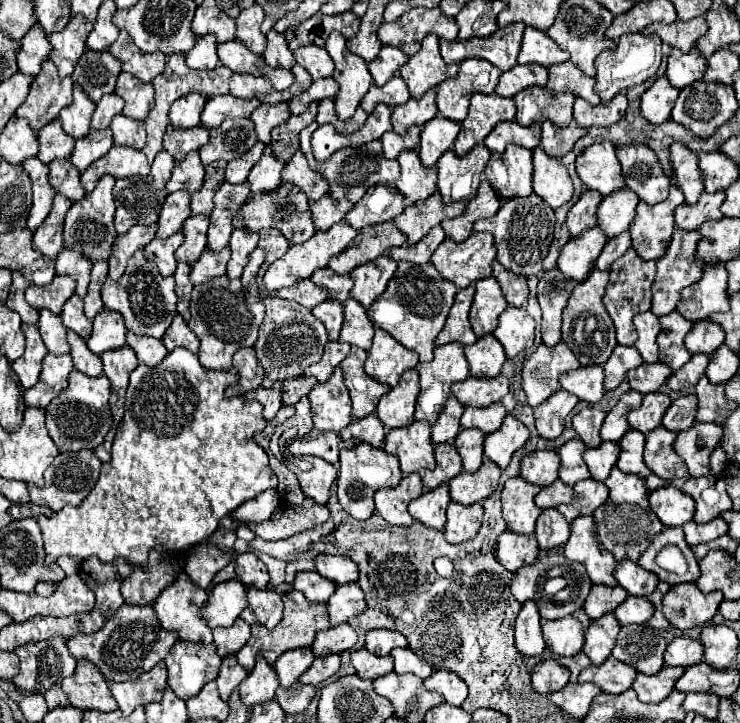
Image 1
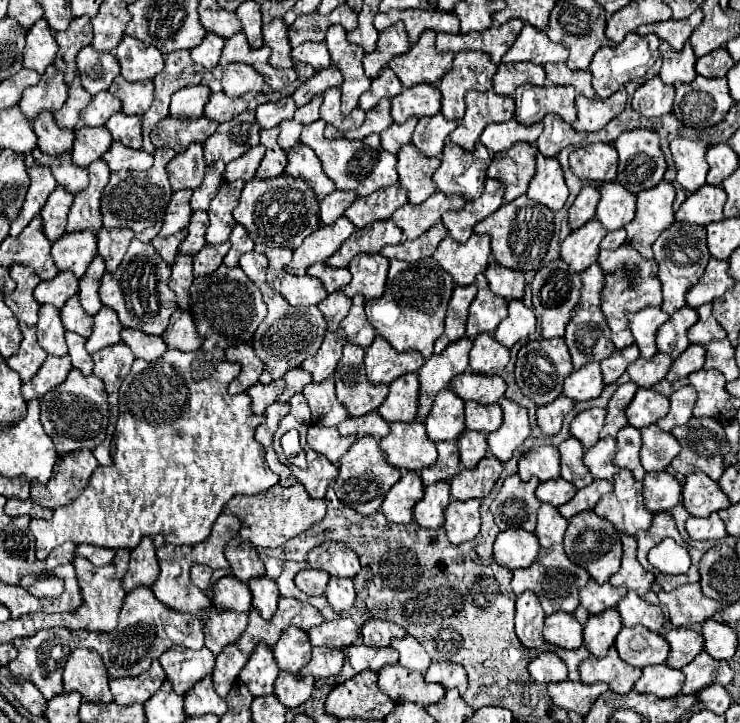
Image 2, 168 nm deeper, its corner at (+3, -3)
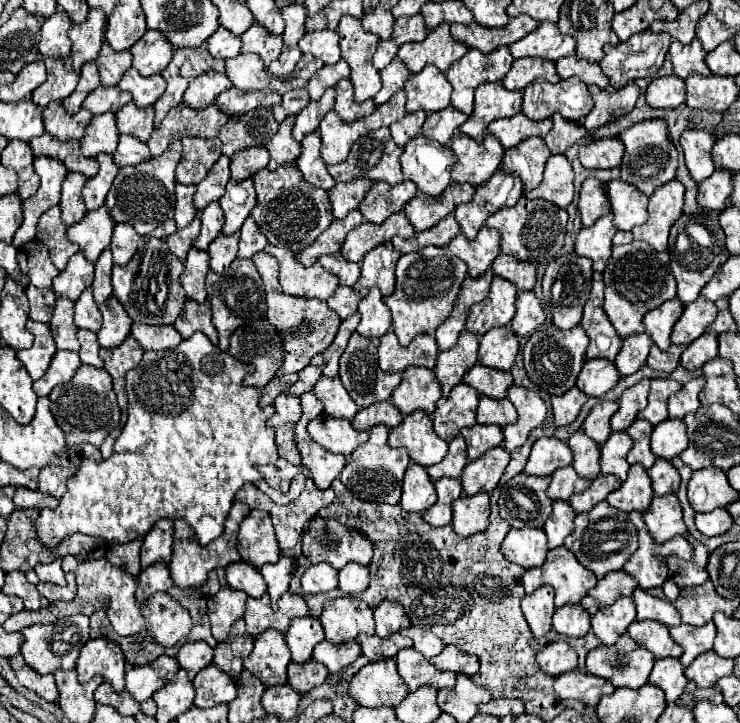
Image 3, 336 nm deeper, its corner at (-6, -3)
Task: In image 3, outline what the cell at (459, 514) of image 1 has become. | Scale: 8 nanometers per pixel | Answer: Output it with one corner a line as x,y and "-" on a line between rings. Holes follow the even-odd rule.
479,493
473,497
459,497
453,503
453,529
459,537
481,533
489,525
489,495

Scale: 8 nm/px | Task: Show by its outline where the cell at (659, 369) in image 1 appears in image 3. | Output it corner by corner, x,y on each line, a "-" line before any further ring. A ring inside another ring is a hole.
651,345
651,353
647,357
647,367
663,373
671,373
681,359
681,353
685,351
685,345
671,345
667,351
661,351
659,347

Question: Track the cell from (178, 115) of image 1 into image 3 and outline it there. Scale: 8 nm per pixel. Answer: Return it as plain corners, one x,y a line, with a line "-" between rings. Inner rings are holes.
217,71
203,73
189,83
183,103
187,103
189,107
207,107
217,99
219,93
223,93
229,87
233,85
227,79
227,73
217,73

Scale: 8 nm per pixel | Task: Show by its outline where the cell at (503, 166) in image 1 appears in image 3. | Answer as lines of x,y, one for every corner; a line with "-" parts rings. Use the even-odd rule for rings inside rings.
527,137
513,149
507,149
503,155
501,169
505,173
517,175
523,181
523,191
535,189
543,179
543,169
549,159
547,145
541,137

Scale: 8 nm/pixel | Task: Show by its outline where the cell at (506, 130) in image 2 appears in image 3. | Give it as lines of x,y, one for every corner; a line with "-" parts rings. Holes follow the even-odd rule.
517,113
517,115
507,117
507,119
491,121
489,123
489,133
493,133
505,149
509,149
509,147
519,145
523,139
527,139
531,135
545,137
551,131
551,127
553,127
551,119
531,121
523,113

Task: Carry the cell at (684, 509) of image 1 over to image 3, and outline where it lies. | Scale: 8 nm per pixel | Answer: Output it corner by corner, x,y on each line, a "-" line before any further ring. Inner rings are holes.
657,459
655,465
647,471
651,481
653,481
653,493
657,497
663,497
663,495
669,495
669,493
677,493
679,489
679,473
677,469
673,467
671,461
665,461
665,459

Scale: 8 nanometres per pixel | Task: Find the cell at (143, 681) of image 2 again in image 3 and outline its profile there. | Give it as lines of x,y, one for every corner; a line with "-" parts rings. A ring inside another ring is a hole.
161,655
147,667
131,667
125,675
125,689
133,695
137,701
147,701
157,689
163,687
163,683
171,681
173,675
179,671
179,663
175,657

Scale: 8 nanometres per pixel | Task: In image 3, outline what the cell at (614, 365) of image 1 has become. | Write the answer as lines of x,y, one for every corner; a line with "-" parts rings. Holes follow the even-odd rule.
647,333
629,335
627,339
623,339
623,347
621,347
619,355
615,357
617,371
623,377
633,375
641,365
645,365
645,359
649,355
651,345
653,345
653,341
651,341
651,337

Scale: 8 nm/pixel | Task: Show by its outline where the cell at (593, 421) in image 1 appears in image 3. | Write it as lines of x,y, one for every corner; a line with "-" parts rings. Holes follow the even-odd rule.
603,401
603,403
597,403
589,415
585,417
585,423
583,423
583,431
597,443
605,443
609,433
611,433
611,425
609,425
609,419
615,415
617,411
617,403
615,401

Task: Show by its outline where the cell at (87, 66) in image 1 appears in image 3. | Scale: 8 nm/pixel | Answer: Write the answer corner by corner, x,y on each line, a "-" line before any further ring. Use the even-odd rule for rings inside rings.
103,43
101,53
97,57
97,67
101,75
101,85
117,85
123,73
131,67
131,53
129,51
111,51
107,43

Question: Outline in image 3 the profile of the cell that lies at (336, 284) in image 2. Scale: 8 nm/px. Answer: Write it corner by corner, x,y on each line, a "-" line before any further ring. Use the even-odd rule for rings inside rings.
325,255
319,259
319,263
331,271
333,275
339,277
339,285
347,285
347,287
353,287
353,283
359,279
361,275
361,265
359,263
351,263
343,257
337,257
337,255

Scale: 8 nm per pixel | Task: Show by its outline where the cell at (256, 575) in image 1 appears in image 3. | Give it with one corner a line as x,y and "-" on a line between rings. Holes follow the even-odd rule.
251,509
251,513
241,521
237,549
241,553
241,559
253,563
257,569
279,559
279,545
273,533
271,517
265,511

